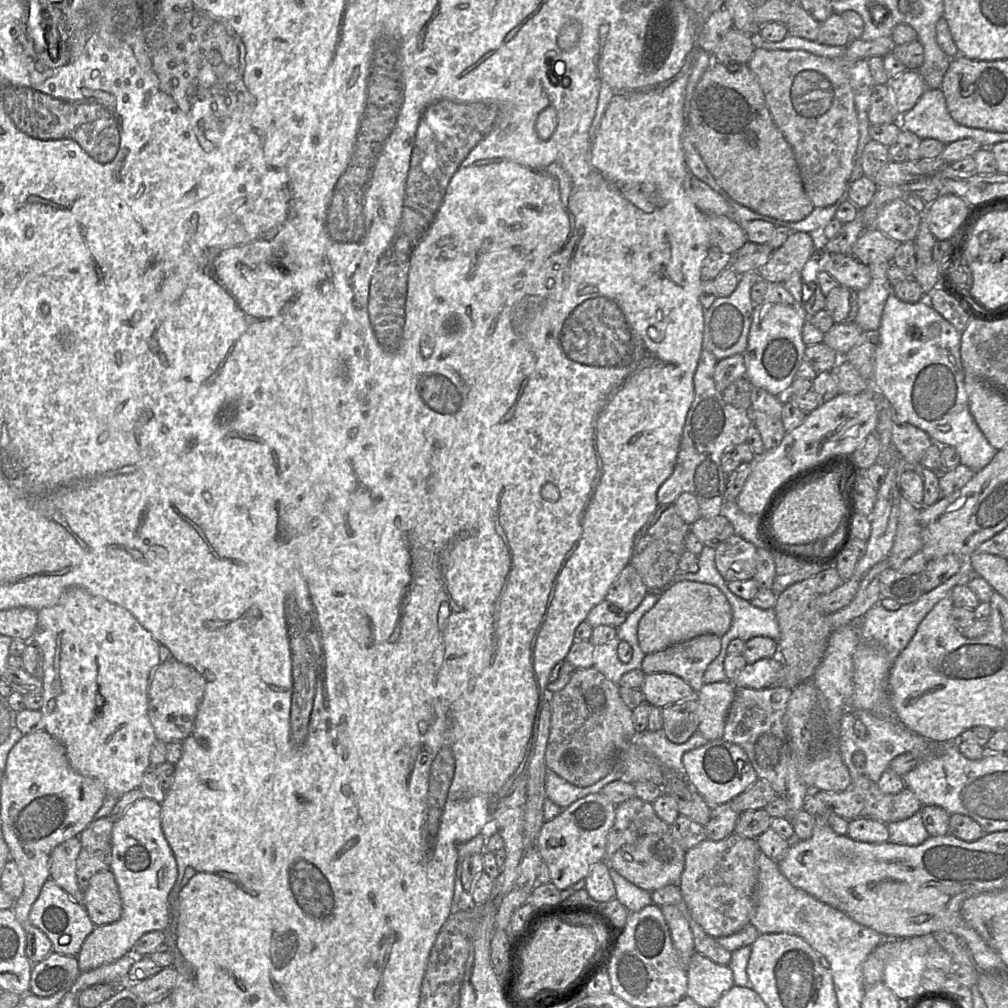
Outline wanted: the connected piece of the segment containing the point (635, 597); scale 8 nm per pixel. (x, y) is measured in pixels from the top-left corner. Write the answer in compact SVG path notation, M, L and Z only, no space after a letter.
M628 563L610 585L605 600L629 614L640 605L647 593L648 589L641 576Z

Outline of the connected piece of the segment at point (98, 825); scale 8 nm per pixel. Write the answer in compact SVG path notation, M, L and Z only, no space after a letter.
M112 816L94 819L79 835L81 850L77 858L76 875L83 891L97 872L111 869L115 819Z

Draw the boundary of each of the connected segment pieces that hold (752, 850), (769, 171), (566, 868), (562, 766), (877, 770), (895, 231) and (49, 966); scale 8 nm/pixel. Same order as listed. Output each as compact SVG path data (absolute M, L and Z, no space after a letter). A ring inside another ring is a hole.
M734 833L720 841L705 839L685 851L684 868L678 886L693 919L711 937L735 934L750 923L759 852L757 839Z
M713 61L711 65L707 68L707 70L703 73L701 79L699 80L693 92L687 92L686 87L684 118L685 118L685 131L689 131L694 146L699 152L709 172L717 181L717 183L728 193L728 195L734 201L758 214L785 222L801 221L808 215L810 215L810 213L813 211L814 206L804 190L800 171L795 159L793 149L790 146L790 144L786 141L782 132L779 130L779 128L773 121L760 83L756 75L748 68L747 65L725 66L719 63L718 61Z
M600 793L589 794L549 821L545 821L536 838L544 864L550 873L551 883L563 891L581 879L585 879L591 867L604 860L606 838L614 824L616 805Z
M594 667L575 669L568 684L548 697L551 719L545 751L547 768L575 786L593 785L612 771L623 758L622 753L638 736L634 730L632 710L622 700L619 686Z
M846 709L846 711L843 713L840 720L840 753L841 753L842 760L845 766L847 767L851 780L857 779L860 776L866 776L872 782L877 783L881 775L883 774L883 772L886 769L888 769L889 764L894 758L896 758L897 756L903 753L909 752L911 750L925 749L929 743L947 743L947 742L938 742L938 741L929 740L907 729L899 722L899 720L882 720L865 710ZM856 718L859 719L867 729L867 734L865 737L859 737L855 733L854 724ZM857 752L861 752L865 755L866 761L864 766L862 767L857 767L853 763L852 757Z
M905 200L886 204L876 219L876 229L899 242L914 242L920 225L920 214Z
M52 952L32 966L30 992L38 997L49 997L60 991L69 991L80 974L76 956Z

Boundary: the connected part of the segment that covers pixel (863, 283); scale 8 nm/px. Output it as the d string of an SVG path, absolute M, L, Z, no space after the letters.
M820 249L810 265L829 273L840 285L854 292L868 286L871 281L869 268L852 255L824 252Z

